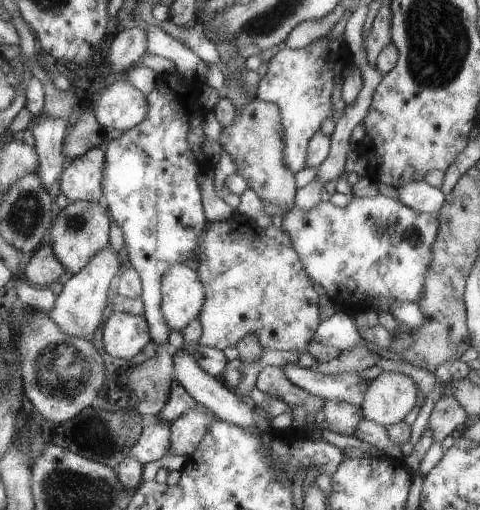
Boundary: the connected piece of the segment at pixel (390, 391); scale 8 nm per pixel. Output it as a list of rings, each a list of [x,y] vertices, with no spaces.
[[[382,370],[371,381],[361,408],[364,417],[386,428],[400,422],[415,405],[417,391],[406,372]]]

